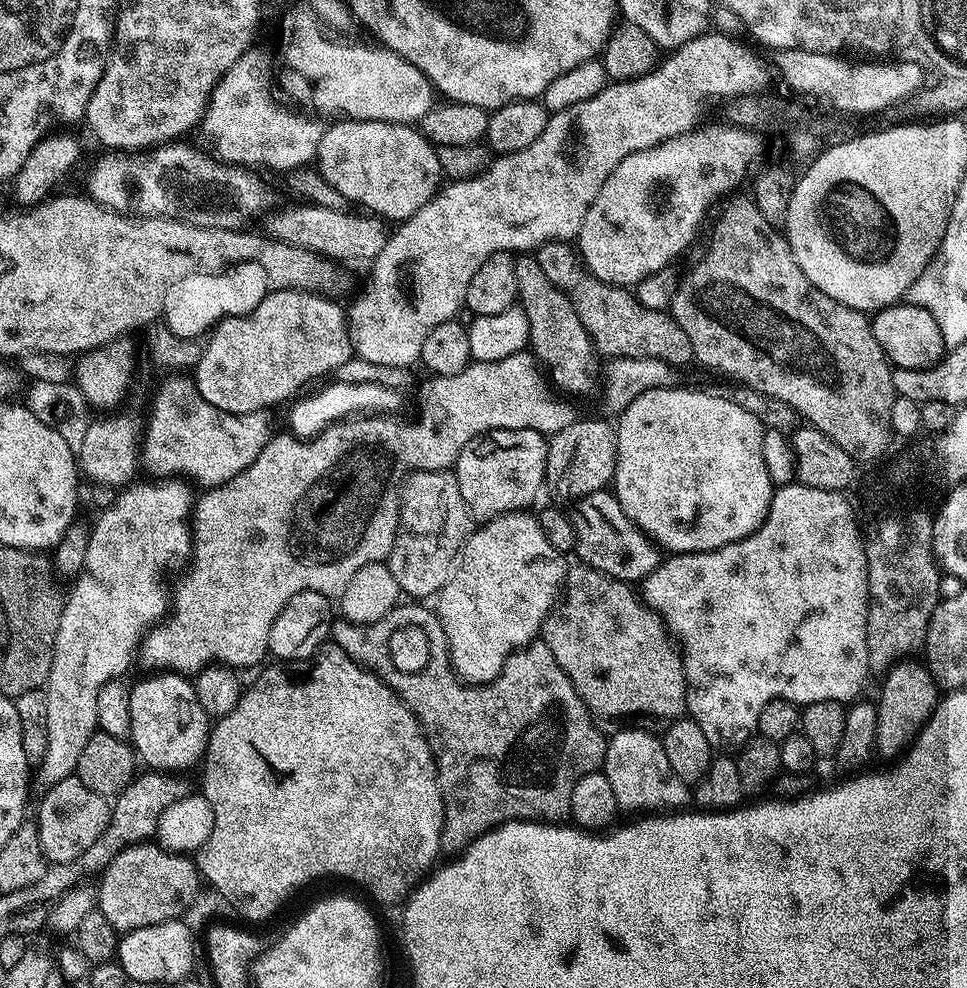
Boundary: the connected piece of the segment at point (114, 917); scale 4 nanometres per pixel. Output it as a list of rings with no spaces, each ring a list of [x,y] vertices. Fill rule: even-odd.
[[[156,842],[122,850],[122,854],[104,869],[99,880],[98,909],[120,934],[181,919],[185,915],[183,912],[195,902],[202,885],[202,877],[187,855],[168,852]]]

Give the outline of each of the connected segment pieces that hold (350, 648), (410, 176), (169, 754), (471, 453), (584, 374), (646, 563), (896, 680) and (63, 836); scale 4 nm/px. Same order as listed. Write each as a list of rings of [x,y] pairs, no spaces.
[[[401,602],[386,614],[386,618],[373,624],[333,619],[330,640],[350,654],[354,662],[391,686],[423,728],[424,737],[436,757],[436,774],[444,799],[441,849],[445,853],[459,853],[479,836],[502,824],[539,822],[559,825],[567,821],[572,814],[574,786],[586,774],[601,771],[606,736],[592,721],[590,710],[579,697],[578,690],[574,690],[562,666],[558,666],[558,658],[554,658],[550,646],[537,638],[531,644],[513,650],[497,676],[485,684],[476,684],[461,679],[455,668],[449,672],[423,672],[419,667],[407,672],[399,668],[396,665],[396,640],[412,631],[410,610],[406,610],[406,602]]]
[[[341,119],[340,121],[331,123],[334,124],[330,128],[325,127],[320,134],[320,145],[316,151],[316,158],[314,161],[315,167],[322,174],[322,178],[326,178],[326,182],[330,182],[330,186],[334,186],[334,190],[338,190],[338,194],[344,196],[345,201],[349,205],[361,204],[361,209],[367,210],[371,215],[377,218],[383,218],[385,221],[391,222],[405,222],[414,214],[418,214],[418,210],[422,210],[422,206],[426,206],[434,197],[436,193],[441,191],[442,183],[445,179],[442,166],[438,162],[438,154],[431,140],[428,140],[424,133],[420,131],[419,127],[412,124],[395,124],[390,121],[362,121],[362,120],[349,120]]]
[[[167,670],[148,674],[145,680],[128,688],[130,706],[130,743],[139,759],[144,760],[149,769],[166,773],[183,773],[196,763],[203,761],[204,751],[208,749],[208,734],[210,717],[202,710],[202,702],[198,702],[195,683],[187,675],[169,672]]]
[[[527,428],[526,430],[498,430],[489,432],[487,436],[479,436],[477,440],[470,441],[460,452],[460,457],[456,459],[454,471],[458,490],[462,490],[462,498],[466,502],[468,511],[473,517],[491,518],[501,516],[507,512],[519,512],[527,509],[528,504],[536,500],[536,495],[546,484],[544,471],[548,461],[548,440],[545,433],[535,432]]]
[[[533,255],[517,257],[515,274],[518,279],[517,297],[520,307],[530,322],[529,347],[546,372],[548,368],[547,375],[551,385],[574,396],[590,395],[599,382],[601,385],[602,360],[584,326],[580,327],[580,336],[568,336],[568,332],[564,332],[564,328],[568,328],[572,320],[576,320],[576,324],[581,322],[575,301],[569,293],[550,282]]]
[[[605,490],[595,492],[585,497],[575,505],[576,512],[571,513],[573,524],[576,526],[576,536],[578,539],[578,556],[583,563],[589,564],[591,568],[602,570],[606,574],[610,574],[619,580],[627,580],[629,582],[642,582],[651,575],[657,567],[662,563],[662,552],[654,543],[651,536],[643,532],[641,528],[634,524],[625,512],[622,506],[615,498],[611,491]]]
[[[905,658],[883,673],[884,685],[880,688],[880,700],[875,701],[878,710],[875,751],[884,756],[899,757],[920,734],[932,716],[938,703],[938,689],[927,663],[920,664],[913,658]]]
[[[75,774],[47,789],[43,795],[38,827],[44,857],[53,865],[69,864],[86,854],[86,850],[102,838],[102,830],[106,830],[112,817],[112,804],[109,797],[94,794],[94,790],[90,790]]]

